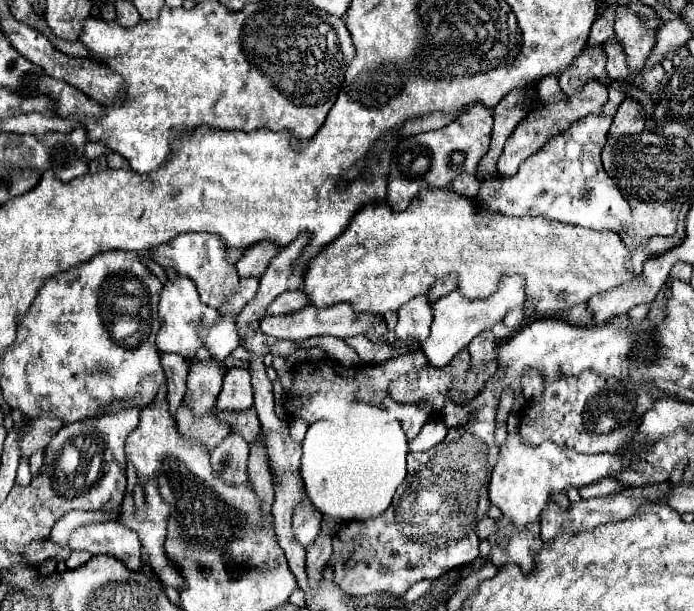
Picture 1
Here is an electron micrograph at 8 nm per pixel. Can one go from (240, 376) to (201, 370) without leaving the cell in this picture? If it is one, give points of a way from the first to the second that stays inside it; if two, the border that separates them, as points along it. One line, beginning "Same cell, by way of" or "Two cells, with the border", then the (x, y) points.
Two cells, with the border (215, 410), (215, 404), (218, 395), (220, 394), (220, 391), (223, 387), (223, 380), (225, 377), (226, 370)

